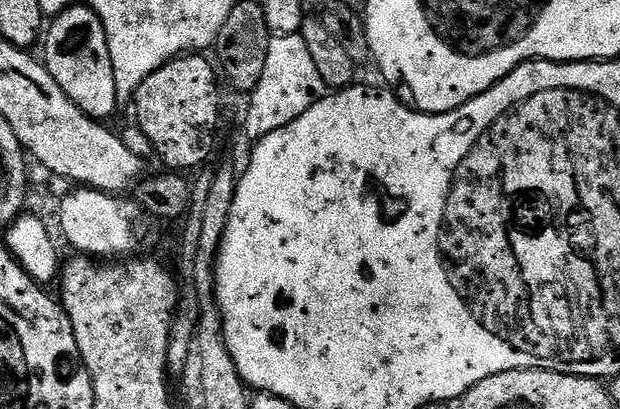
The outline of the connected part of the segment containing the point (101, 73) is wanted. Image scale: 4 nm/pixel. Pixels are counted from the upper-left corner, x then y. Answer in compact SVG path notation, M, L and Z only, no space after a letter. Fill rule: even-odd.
M92 21L89 27L76 31L60 47L57 55L46 59L48 71L58 81L58 85L86 113L94 120L108 121L116 111L116 66L112 64L112 54L104 26L98 21Z

